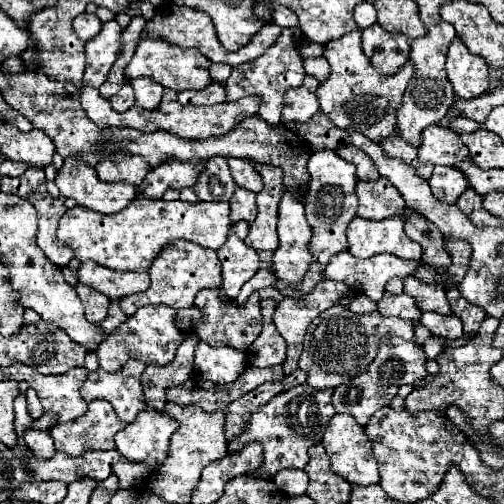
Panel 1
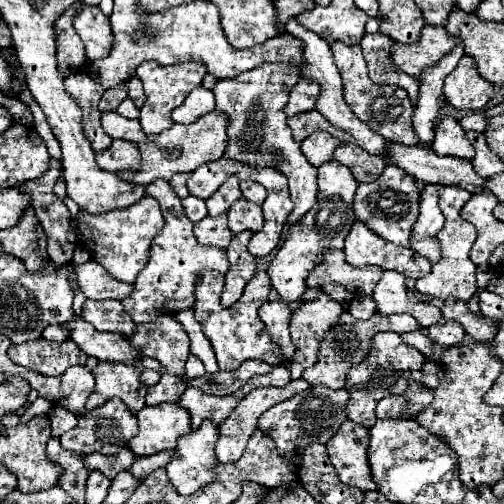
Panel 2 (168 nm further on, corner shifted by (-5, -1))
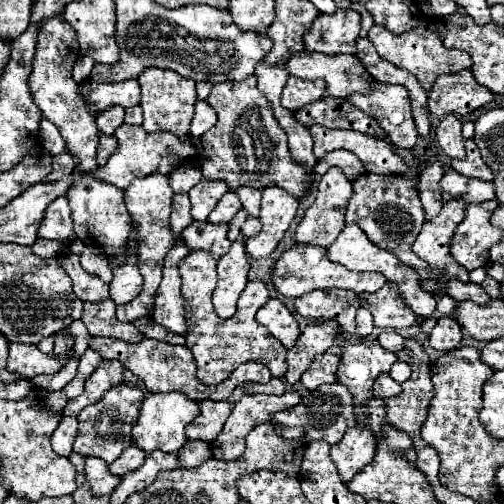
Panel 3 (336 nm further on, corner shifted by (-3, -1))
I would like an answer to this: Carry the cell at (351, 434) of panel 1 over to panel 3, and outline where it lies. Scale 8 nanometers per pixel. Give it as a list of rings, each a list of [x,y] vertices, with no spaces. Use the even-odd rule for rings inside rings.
[[[366,427],[350,429],[342,443],[336,443],[330,449],[330,457],[338,467],[338,473],[344,483],[348,483],[358,471],[372,463],[376,455],[376,439]]]

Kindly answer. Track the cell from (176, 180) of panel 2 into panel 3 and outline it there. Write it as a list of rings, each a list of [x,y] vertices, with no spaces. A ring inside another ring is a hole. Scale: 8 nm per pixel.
[[[184,163],[176,171],[170,173],[170,187],[174,193],[178,191],[190,191],[198,181],[202,179],[200,167],[194,163]]]

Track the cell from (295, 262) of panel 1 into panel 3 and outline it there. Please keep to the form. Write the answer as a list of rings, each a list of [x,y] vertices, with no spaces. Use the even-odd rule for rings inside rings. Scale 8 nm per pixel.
[[[250,75],[242,83],[218,83],[212,87],[212,93],[208,97],[210,107],[216,111],[218,121],[216,125],[206,131],[200,141],[204,147],[202,153],[202,175],[204,179],[210,181],[226,181],[230,191],[236,191],[236,187],[254,187],[254,189],[264,189],[266,185],[276,185],[294,195],[296,199],[302,199],[306,195],[306,177],[310,177],[302,167],[298,167],[288,153],[288,143],[286,143],[286,133],[278,125],[278,121],[272,115],[268,99],[258,91],[256,87],[256,77]]]

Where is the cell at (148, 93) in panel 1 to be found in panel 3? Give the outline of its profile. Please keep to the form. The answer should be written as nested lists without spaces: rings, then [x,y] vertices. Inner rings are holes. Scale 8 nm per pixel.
[[[88,79],[80,85],[80,93],[86,103],[96,107],[96,113],[106,111],[114,105],[134,107],[140,103],[140,85],[136,79],[128,79],[126,83],[94,83]]]

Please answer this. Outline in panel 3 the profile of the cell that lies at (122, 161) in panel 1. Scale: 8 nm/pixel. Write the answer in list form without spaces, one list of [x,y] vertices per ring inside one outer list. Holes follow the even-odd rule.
[[[100,135],[100,141],[98,141],[98,153],[96,153],[96,163],[98,165],[106,165],[108,157],[116,151],[118,147],[118,141],[114,135]]]

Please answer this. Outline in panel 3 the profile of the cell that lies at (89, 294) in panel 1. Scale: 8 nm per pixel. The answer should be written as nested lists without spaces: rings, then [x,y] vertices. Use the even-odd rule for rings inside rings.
[[[106,299],[100,303],[84,303],[82,321],[92,337],[110,337],[110,339],[120,339],[126,343],[140,343],[144,339],[144,335],[132,323],[120,323],[116,319],[116,303],[112,299]]]

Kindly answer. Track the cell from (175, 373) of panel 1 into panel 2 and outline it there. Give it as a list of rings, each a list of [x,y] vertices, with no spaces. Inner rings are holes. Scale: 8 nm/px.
[[[162,375],[156,385],[148,387],[146,405],[160,405],[160,403],[176,403],[180,395],[188,389],[188,383],[182,377]]]

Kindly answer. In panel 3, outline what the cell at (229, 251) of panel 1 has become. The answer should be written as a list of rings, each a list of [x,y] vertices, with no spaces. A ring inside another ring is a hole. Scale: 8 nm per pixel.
[[[244,239],[232,243],[230,251],[218,259],[218,285],[214,289],[214,311],[218,317],[228,319],[236,311],[240,291],[248,283],[250,261],[244,249]]]

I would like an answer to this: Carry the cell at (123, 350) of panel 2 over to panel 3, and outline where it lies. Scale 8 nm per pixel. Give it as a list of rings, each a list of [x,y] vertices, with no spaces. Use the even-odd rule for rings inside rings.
[[[92,339],[90,347],[94,351],[98,351],[102,355],[102,359],[118,359],[126,369],[130,369],[150,393],[168,393],[168,391],[180,391],[184,395],[188,395],[194,401],[224,401],[232,395],[234,387],[244,383],[244,381],[252,381],[252,383],[268,383],[272,379],[270,371],[266,365],[262,363],[246,363],[240,365],[236,369],[236,373],[226,379],[224,383],[220,383],[218,387],[200,387],[198,379],[194,379],[194,359],[190,355],[188,347],[180,347],[180,345],[170,345],[170,343],[162,343],[156,339],[142,339],[142,343],[122,343],[120,339]]]

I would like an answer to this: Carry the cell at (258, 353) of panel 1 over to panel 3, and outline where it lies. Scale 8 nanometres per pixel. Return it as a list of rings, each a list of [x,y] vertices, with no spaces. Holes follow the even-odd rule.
[[[268,299],[262,309],[256,313],[256,321],[270,329],[270,333],[282,341],[286,349],[292,349],[300,337],[300,327],[294,315],[284,307],[280,299]]]

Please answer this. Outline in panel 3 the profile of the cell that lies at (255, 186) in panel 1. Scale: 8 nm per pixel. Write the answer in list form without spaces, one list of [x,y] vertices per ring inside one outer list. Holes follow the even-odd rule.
[[[238,187],[238,189],[236,189],[236,195],[238,195],[238,199],[242,201],[244,211],[250,213],[252,217],[258,217],[262,191],[260,191],[260,189],[252,189],[252,187]]]

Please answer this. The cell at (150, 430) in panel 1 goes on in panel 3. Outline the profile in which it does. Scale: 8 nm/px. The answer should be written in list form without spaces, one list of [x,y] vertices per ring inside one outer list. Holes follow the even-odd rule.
[[[152,393],[146,397],[146,401],[142,405],[138,423],[132,429],[132,439],[138,447],[142,447],[148,453],[154,449],[174,453],[188,441],[186,425],[192,423],[198,413],[200,413],[198,403],[194,403],[190,397],[186,397],[182,393],[162,393],[162,395]]]

